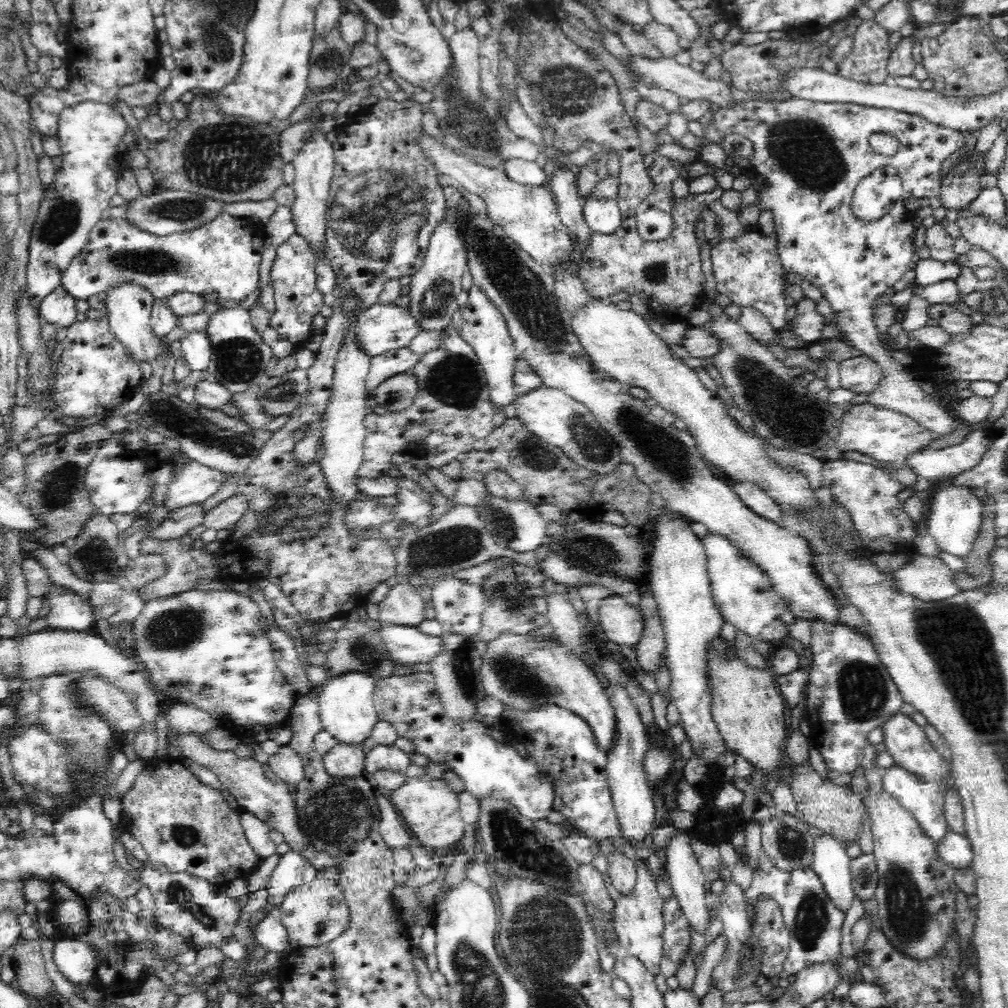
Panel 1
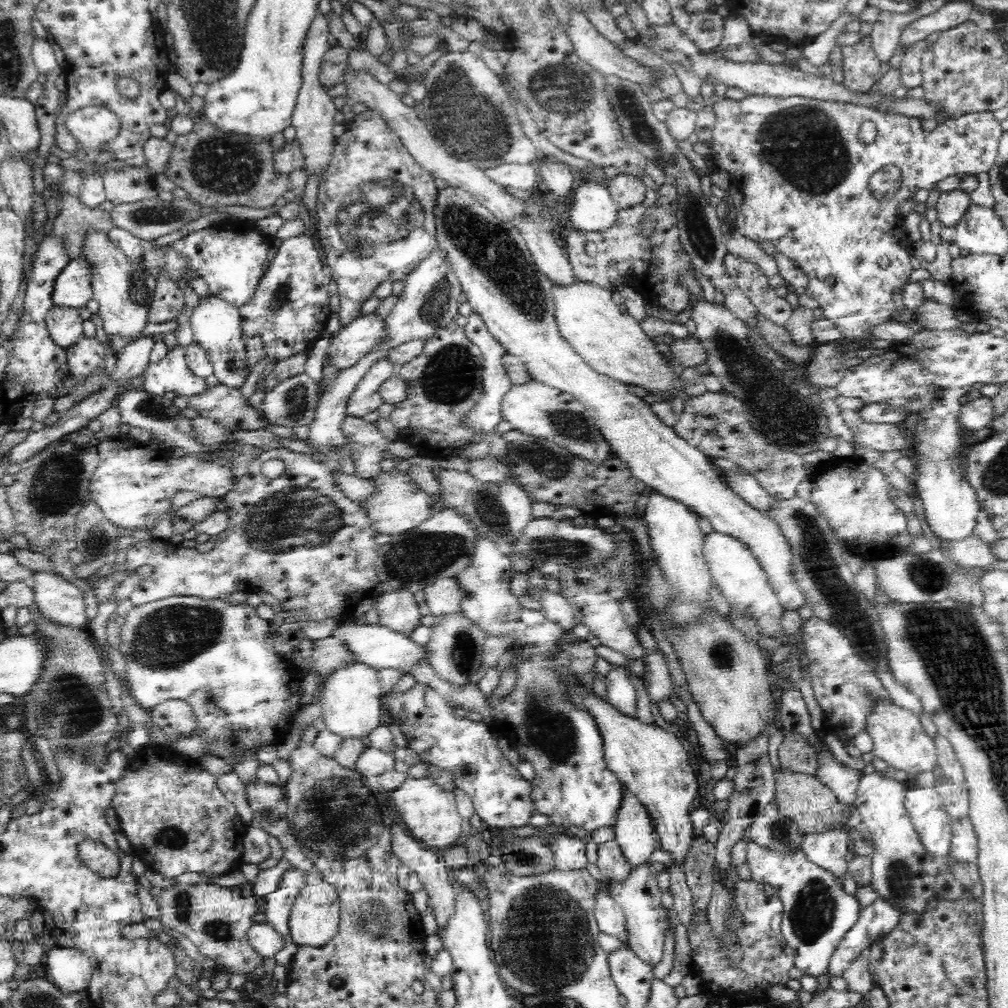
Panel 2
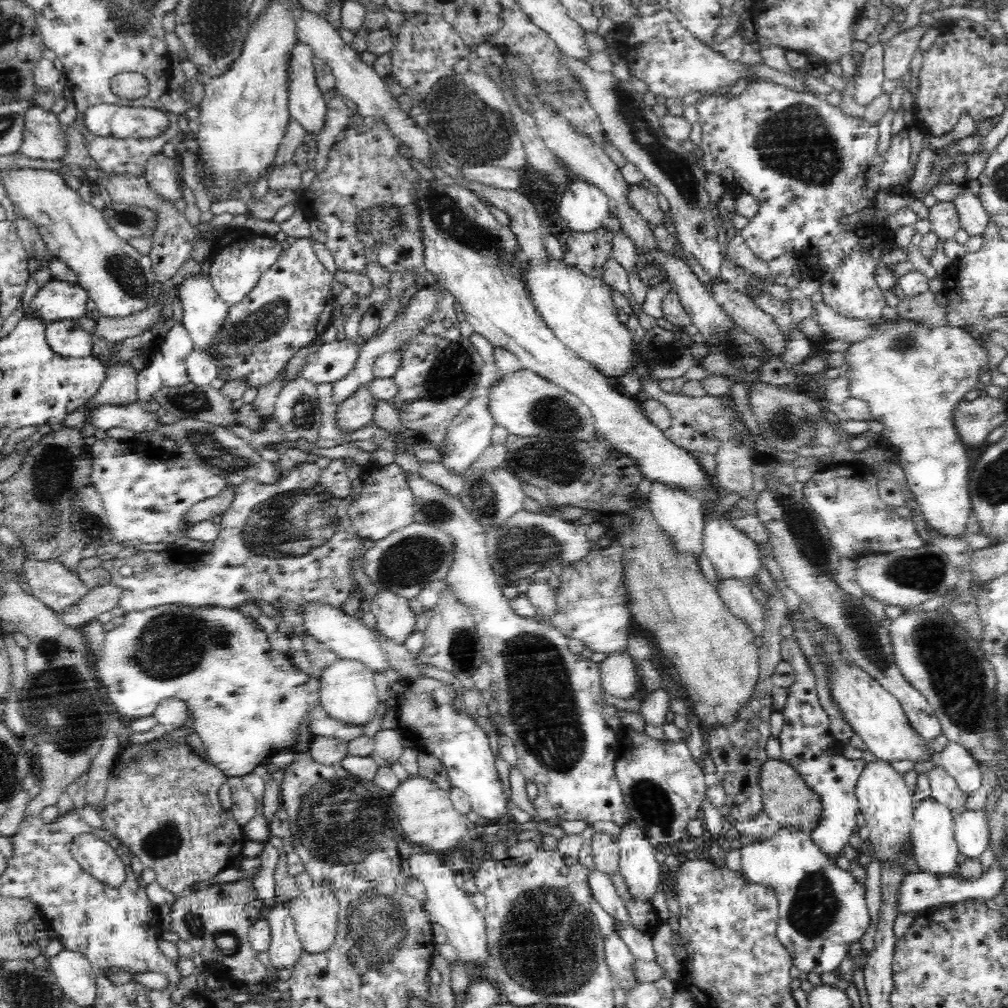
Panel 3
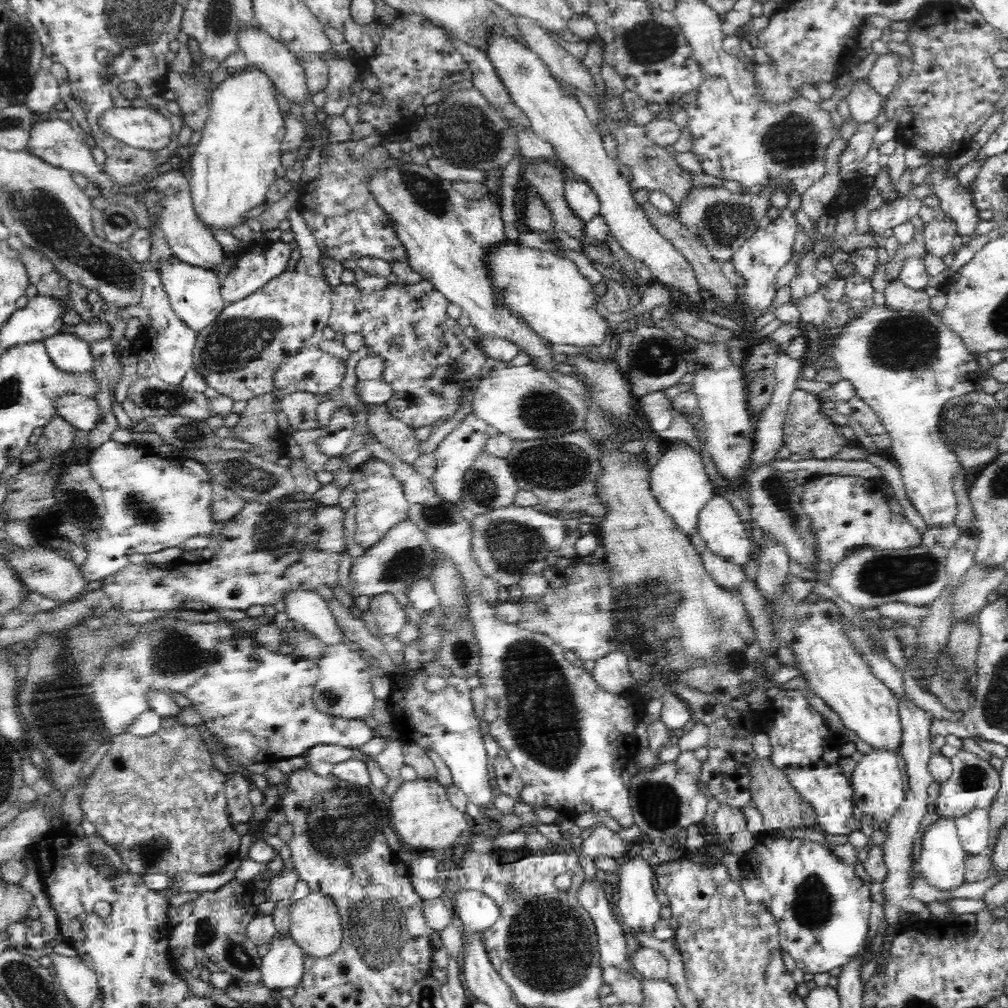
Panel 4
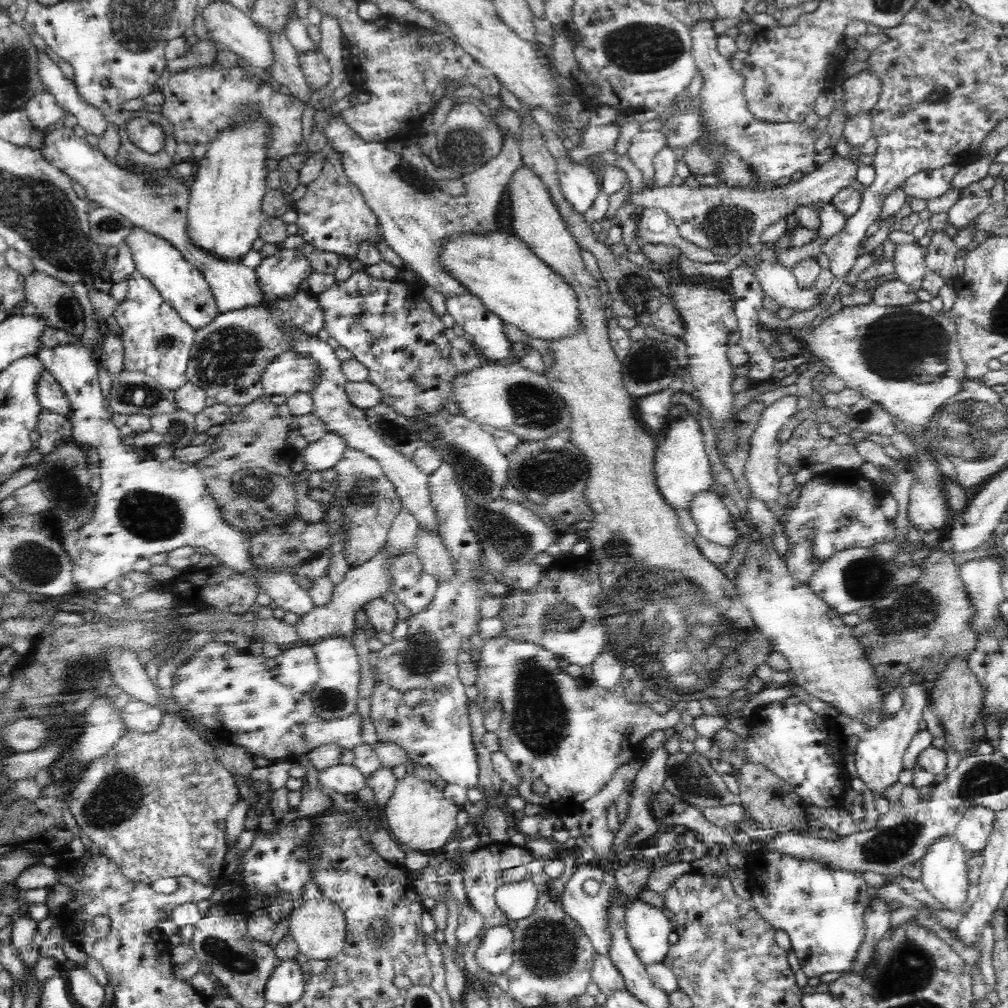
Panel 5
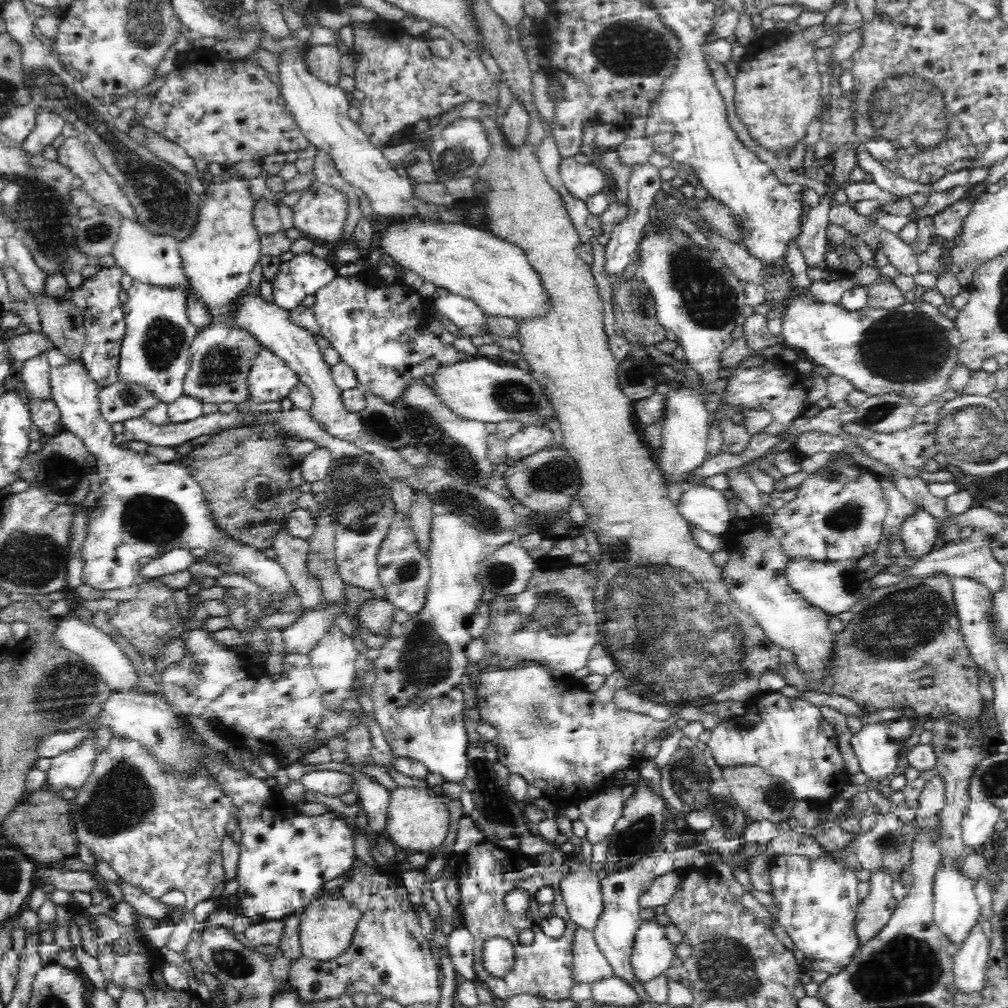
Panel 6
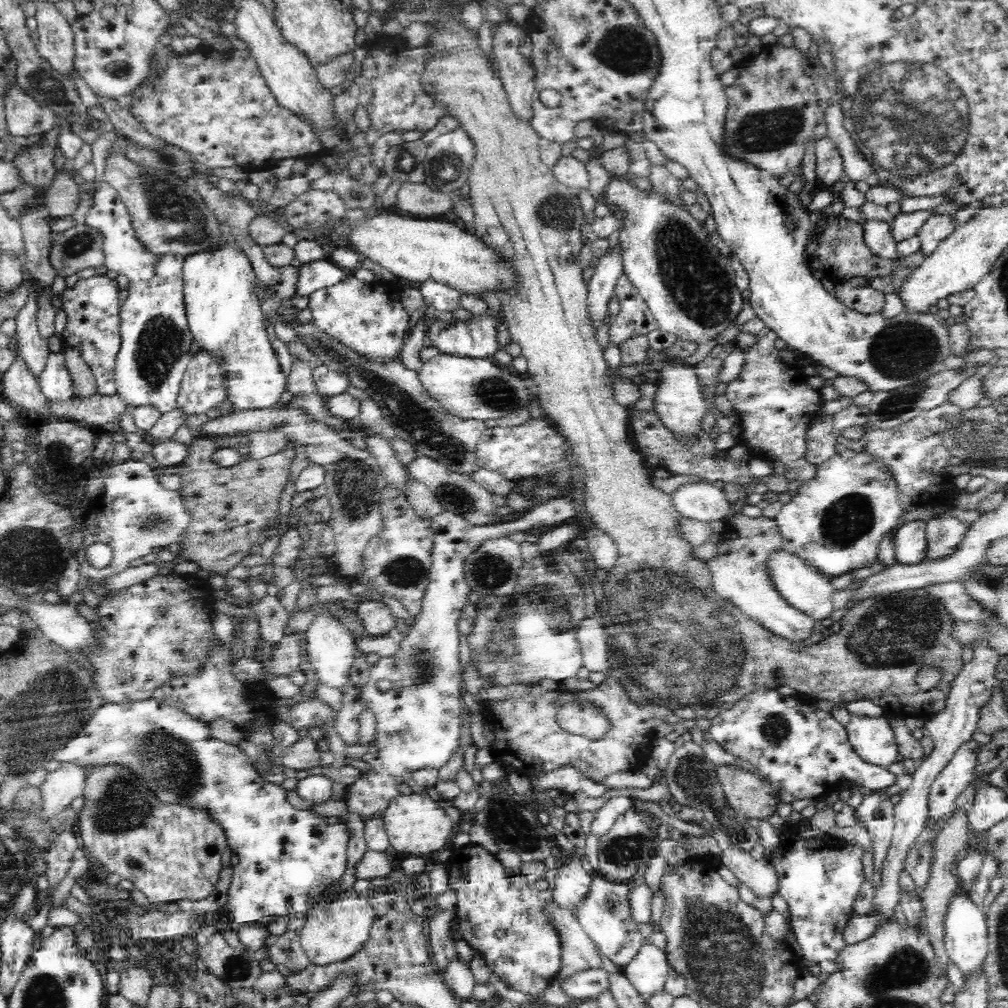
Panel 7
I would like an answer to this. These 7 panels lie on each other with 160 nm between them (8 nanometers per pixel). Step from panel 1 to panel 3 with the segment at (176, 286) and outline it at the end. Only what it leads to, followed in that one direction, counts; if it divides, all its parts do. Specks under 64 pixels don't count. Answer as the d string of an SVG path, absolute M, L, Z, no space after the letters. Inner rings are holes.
M227 228L216 241L210 256L212 258L210 279L218 297L229 307L240 304L256 287L262 274L274 266L282 252L284 252L282 244L272 237L263 236L248 229L235 231ZM64 280L49 281L31 301L24 315L38 319L44 327L49 324L76 320L89 315L87 302L89 295L79 284L69 284Z

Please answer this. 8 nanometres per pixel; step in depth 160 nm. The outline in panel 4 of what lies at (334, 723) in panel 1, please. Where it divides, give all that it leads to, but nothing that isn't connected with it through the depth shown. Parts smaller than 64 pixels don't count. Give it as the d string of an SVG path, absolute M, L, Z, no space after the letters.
M346 643L326 645L319 657L319 679L313 689L314 707L326 715L349 720L372 715L376 696L372 691L372 676L361 652Z

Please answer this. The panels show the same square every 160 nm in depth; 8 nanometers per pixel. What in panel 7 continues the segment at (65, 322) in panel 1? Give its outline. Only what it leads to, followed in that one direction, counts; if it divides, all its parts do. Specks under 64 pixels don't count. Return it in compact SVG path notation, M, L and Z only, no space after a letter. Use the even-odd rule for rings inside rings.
M62 352L49 354L38 383L48 402L76 399L75 385ZM150 459L135 461L125 460L123 463L112 463L103 460L99 463L104 490L100 498L93 502L99 512L88 516L84 538L76 550L76 562L84 578L92 580L98 589L100 584L112 576L126 570L132 560L143 558L150 552L165 548L168 544L179 543L179 538L191 524L191 516L183 506L182 493L179 490L167 490L154 474L154 464ZM95 542L106 542L112 547L114 556L106 568L96 568L86 560L86 548Z

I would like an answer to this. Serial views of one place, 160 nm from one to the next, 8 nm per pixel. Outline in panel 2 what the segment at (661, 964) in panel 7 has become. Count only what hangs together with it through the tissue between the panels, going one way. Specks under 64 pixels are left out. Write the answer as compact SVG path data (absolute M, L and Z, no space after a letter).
M622 787L625 802L613 826L614 840L622 849L624 860L632 871L645 867L652 852L658 848L657 835L650 815L626 787Z

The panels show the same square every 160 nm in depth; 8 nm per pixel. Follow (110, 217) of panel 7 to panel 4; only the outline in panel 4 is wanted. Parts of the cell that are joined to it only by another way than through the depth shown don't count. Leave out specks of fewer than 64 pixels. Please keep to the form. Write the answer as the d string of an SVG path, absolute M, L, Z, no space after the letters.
M168 260L160 264L160 279L164 284L164 291L168 292L168 300L172 304L175 315L197 334L212 324L226 306L220 294L221 285L218 276L211 270L186 262Z

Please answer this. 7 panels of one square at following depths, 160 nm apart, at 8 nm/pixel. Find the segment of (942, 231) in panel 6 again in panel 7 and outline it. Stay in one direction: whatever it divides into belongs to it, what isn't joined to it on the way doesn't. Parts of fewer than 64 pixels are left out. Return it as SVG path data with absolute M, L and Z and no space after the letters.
M934 214L929 216L920 227L920 230L917 230L921 251L924 255L934 253L940 242L954 232L955 227L952 215Z

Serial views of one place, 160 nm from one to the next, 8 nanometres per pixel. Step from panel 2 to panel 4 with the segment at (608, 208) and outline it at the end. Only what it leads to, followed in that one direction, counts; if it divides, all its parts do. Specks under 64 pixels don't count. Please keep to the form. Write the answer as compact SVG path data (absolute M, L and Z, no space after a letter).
M567 174L563 187L568 206L582 222L600 214L600 199L586 181Z

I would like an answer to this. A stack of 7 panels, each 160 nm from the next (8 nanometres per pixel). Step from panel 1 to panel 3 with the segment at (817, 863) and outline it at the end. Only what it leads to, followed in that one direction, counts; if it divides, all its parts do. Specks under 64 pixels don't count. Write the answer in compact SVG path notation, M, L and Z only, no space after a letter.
M796 637L783 638L780 648L782 661L794 667L796 682L789 686L789 690L792 690L792 694L798 698L788 698L788 702L780 710L784 714L784 728L778 739L784 752L785 764L794 768L803 783L820 799L823 812L816 828L811 831L811 839L821 848L826 857L830 858L830 861L835 862L838 853L849 843L848 838L854 834L854 828L856 828L859 807L855 786L866 763L862 759L846 759L842 754L843 745L828 730L828 714L816 698L813 670L808 666L809 662L804 658Z

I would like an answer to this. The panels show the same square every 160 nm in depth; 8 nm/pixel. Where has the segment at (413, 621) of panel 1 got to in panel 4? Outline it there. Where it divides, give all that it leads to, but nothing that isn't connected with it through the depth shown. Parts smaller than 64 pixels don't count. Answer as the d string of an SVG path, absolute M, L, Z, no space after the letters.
M392 593L373 596L369 602L369 610L375 617L381 636L398 639L400 630L409 622L405 607L396 601Z

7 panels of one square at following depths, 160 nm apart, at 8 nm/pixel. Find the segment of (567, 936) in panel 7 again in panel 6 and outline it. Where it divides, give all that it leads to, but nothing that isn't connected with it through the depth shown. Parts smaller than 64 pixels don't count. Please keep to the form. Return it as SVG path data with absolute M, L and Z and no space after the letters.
M579 926L572 940L572 979L574 982L598 982L614 977L613 968L598 947L593 931Z

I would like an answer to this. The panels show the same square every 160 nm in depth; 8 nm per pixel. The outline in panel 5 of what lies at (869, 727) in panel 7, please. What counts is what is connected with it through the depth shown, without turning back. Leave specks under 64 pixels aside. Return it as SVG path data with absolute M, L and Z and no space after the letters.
M912 681L910 686L903 690L901 709L888 716L888 720L883 721L876 728L868 729L860 738L856 752L853 754L856 757L856 775L874 795L884 797L886 788L899 782L899 775L905 770L904 754L914 736L920 731L922 710L924 705L930 702L925 689L926 685Z

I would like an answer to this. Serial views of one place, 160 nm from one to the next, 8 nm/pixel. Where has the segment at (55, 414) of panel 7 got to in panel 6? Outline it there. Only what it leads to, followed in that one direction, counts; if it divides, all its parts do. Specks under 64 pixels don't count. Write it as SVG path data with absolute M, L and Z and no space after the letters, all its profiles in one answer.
M116 382L100 390L100 413L110 424L140 418L142 414L159 403L158 398L140 384Z

